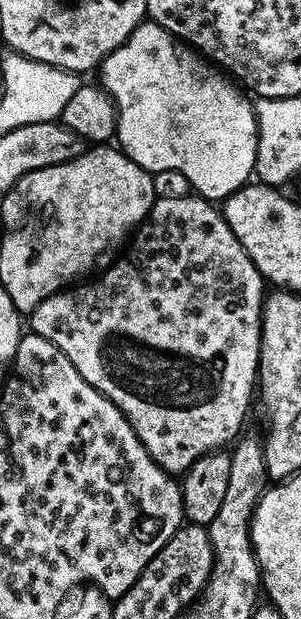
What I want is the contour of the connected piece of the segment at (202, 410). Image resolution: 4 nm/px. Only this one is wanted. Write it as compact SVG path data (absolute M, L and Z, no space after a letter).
M194 193L189 194L190 195L174 195L171 199L162 199L162 197L155 198L146 218L138 224L136 230L133 232L132 238L128 243L128 250L121 257L115 258L114 262L111 263L109 267L105 268L101 274L94 277L99 277L99 279L91 278L89 281L86 281L91 281L91 283L83 282L81 285L74 285L69 289L63 289L59 291L57 295L49 295L44 301L40 301L40 305L36 305L36 309L29 312L28 315L29 330L35 335L52 341L52 345L56 345L56 349L60 349L60 353L64 353L68 357L68 361L72 361L72 365L76 365L76 373L80 373L80 377L84 377L84 381L88 381L88 385L92 385L101 395L107 395L108 398L122 410L124 417L132 425L136 437L140 437L144 449L148 449L152 461L156 461L156 465L160 465L166 472L175 477L185 473L197 459L204 457L209 451L225 448L227 445L233 444L235 440L239 438L240 432L238 432L238 430L241 429L242 422L245 421L246 414L250 411L250 398L252 398L253 395L255 398L256 395L256 384L258 382L258 354L262 352L262 304L264 302L264 290L262 291L262 287L264 288L264 280L262 274L258 272L256 265L248 257L248 253L244 253L244 245L240 245L240 241L236 241L236 233L232 233L232 229L228 225L226 218L223 217L221 210L219 210L211 200L203 199Z

